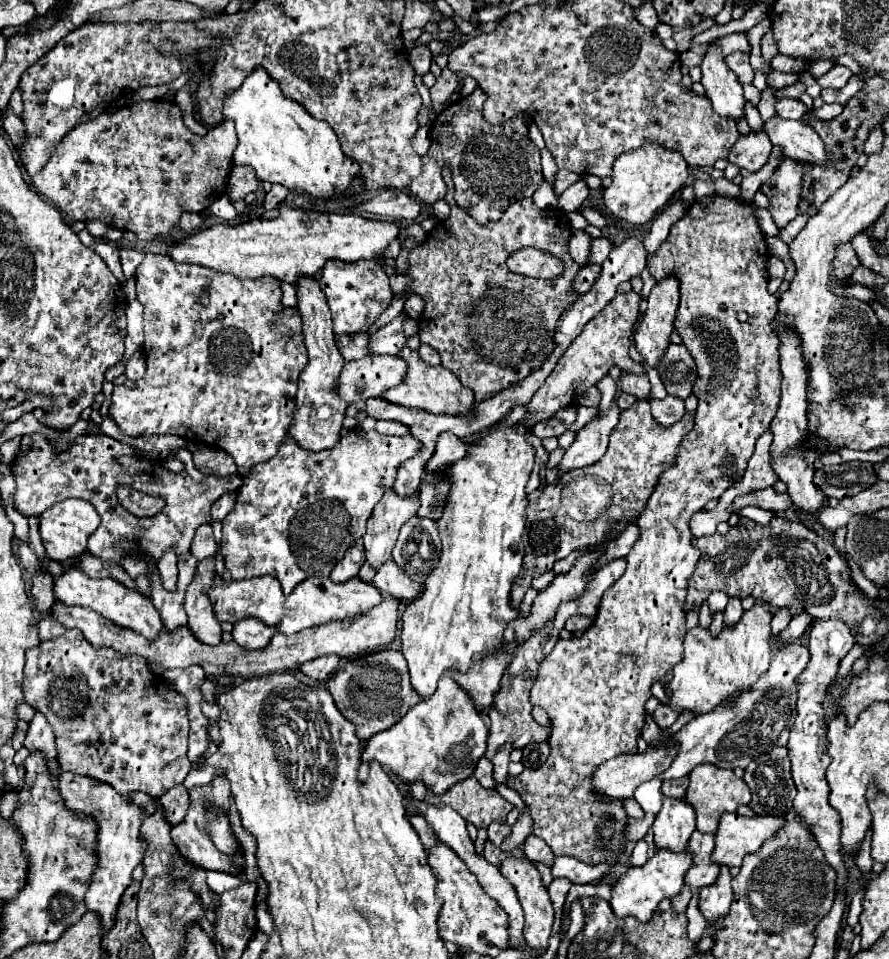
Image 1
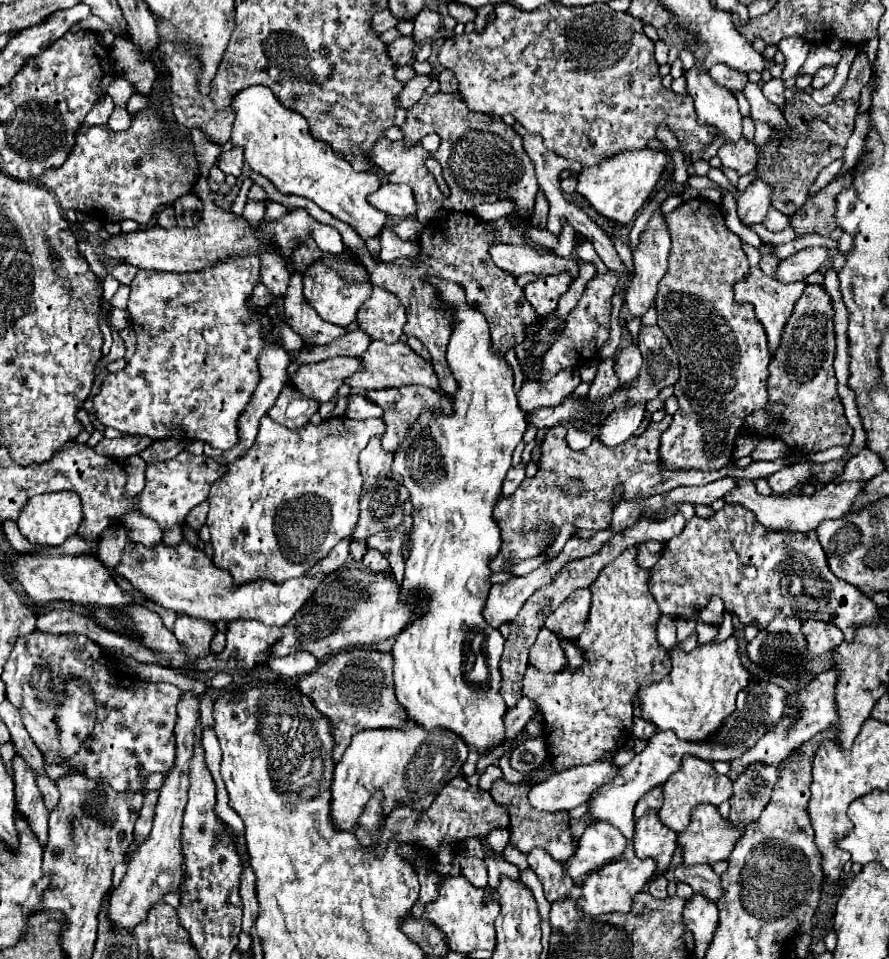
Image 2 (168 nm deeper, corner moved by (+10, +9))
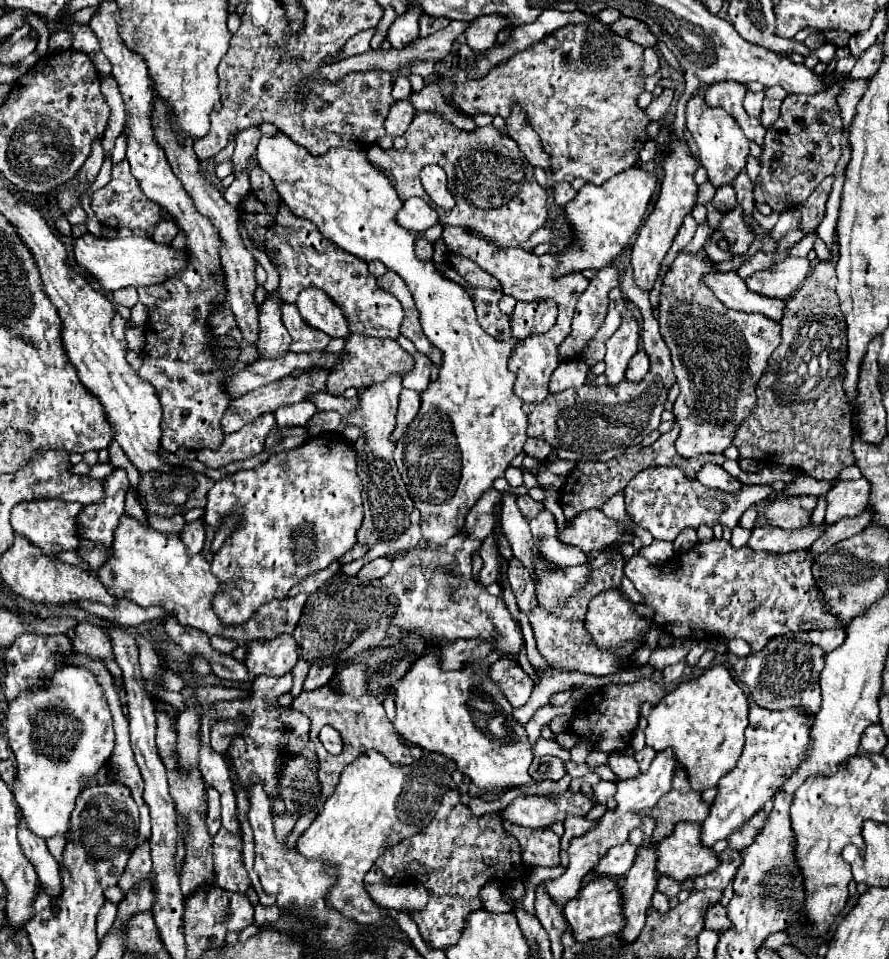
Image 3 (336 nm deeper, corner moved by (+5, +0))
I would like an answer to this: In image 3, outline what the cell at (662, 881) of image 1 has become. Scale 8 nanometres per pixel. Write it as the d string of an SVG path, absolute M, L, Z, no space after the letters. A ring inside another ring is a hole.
M595 878L589 884L585 884L579 892L577 898L569 900L563 908L563 916L569 924L569 930L577 942L587 942L587 940L597 940L607 934L617 934L621 930L621 896L617 896L619 886L605 878Z

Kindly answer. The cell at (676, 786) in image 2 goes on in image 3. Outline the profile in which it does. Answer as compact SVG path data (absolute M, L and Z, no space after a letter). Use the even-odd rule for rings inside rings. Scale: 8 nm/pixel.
M675 768L671 790L657 802L653 810L641 810L641 814L651 816L657 824L653 830L653 842L663 840L673 832L679 822L699 822L705 820L709 812L709 804L701 800L699 792L689 788L689 780L685 776L685 768Z

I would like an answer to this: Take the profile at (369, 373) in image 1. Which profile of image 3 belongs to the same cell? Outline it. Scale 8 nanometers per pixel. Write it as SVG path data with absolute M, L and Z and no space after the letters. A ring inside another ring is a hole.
M313 370L313 372L307 372L299 378L291 378L291 376L285 376L273 384L267 384L263 388L257 388L253 392L247 392L245 396L233 400L229 404L229 408L225 410L225 416L221 418L221 430L225 434L233 434L237 432L239 428L243 428L245 424L253 422L255 418L259 418L261 414L267 414L267 412L275 412L277 408L281 406L289 406L289 404L295 404L295 402L301 402L301 400L307 400L309 394L313 392L319 392L319 390L325 390L325 384L327 384L327 376L329 376L329 370Z

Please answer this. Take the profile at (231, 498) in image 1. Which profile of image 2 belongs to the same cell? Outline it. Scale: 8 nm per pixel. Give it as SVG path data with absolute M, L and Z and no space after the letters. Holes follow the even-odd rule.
M202 501L200 505L196 505L196 507L190 511L190 515L188 515L188 525L194 527L194 529L200 529L200 527L206 523L208 509L210 509L210 503L208 503L208 501Z

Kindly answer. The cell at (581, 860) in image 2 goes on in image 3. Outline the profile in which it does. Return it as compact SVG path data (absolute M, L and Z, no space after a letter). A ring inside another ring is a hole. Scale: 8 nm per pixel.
M623 844L617 848L611 848L593 870L597 876L609 876L609 878L621 878L629 872L637 858L637 846Z

